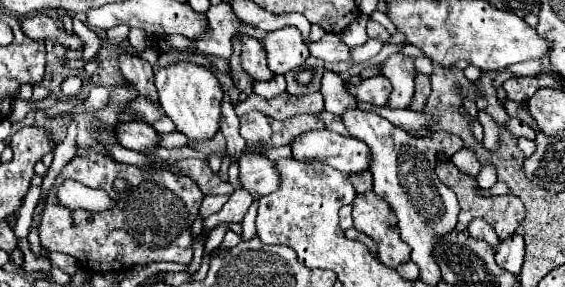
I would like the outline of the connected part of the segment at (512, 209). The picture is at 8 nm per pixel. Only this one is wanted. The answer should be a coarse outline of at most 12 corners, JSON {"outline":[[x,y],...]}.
{"outline":[[450,160],[436,174],[460,204],[458,230],[474,218],[512,236],[526,216],[518,196],[482,196]]}

